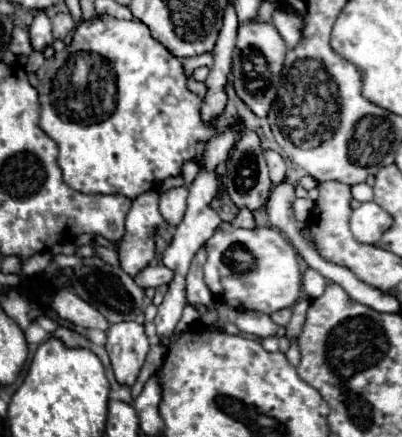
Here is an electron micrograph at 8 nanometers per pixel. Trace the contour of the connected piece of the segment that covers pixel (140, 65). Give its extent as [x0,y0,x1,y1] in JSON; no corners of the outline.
[36,16,216,200]

